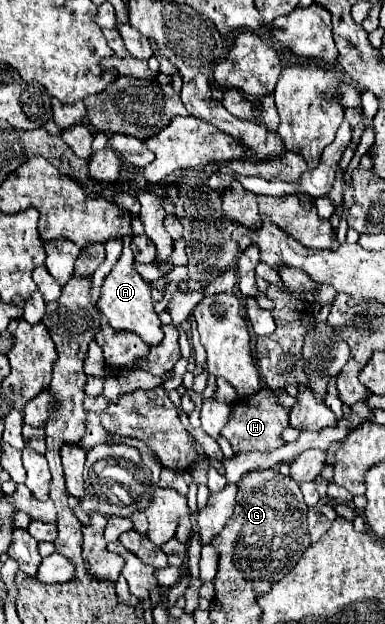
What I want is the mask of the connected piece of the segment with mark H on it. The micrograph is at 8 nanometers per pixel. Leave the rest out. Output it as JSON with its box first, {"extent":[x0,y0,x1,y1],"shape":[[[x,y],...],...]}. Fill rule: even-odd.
{"extent":[220,387,290,453],"shape":[[[262,387],[258,393],[244,397],[236,405],[234,417],[222,427],[220,435],[230,441],[234,451],[264,451],[264,453],[268,453],[280,445],[284,445],[280,433],[284,427],[288,427],[288,415],[290,415],[290,411],[278,403],[278,395],[270,387]]]}

